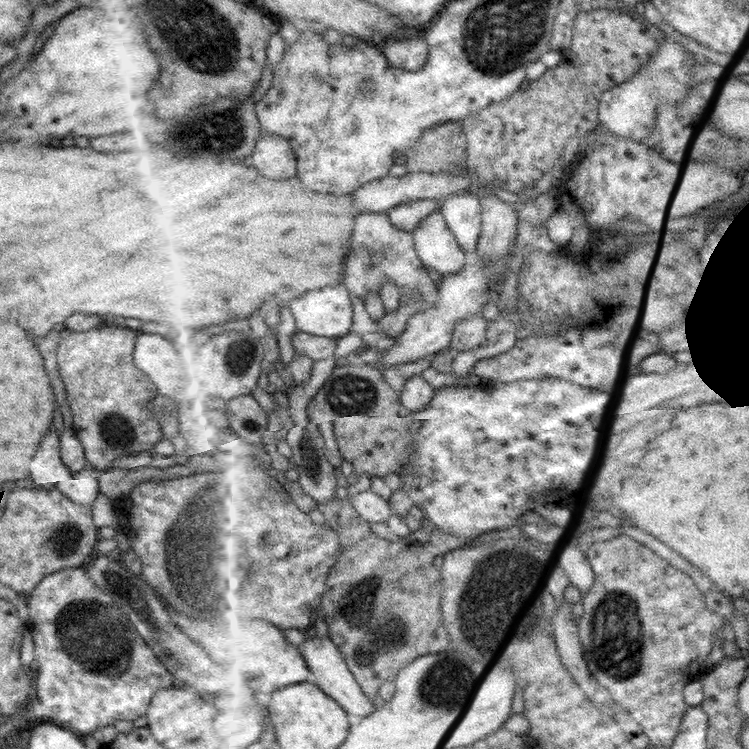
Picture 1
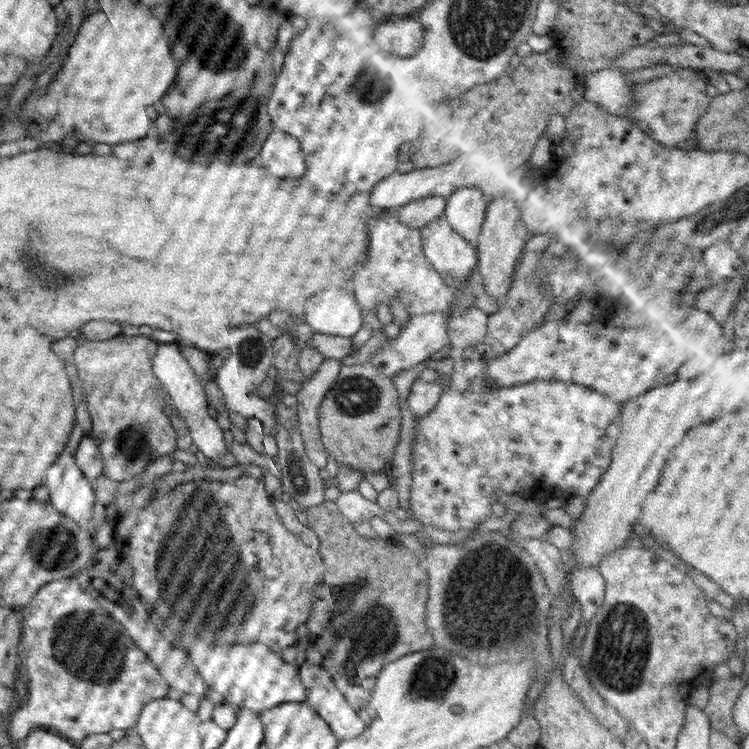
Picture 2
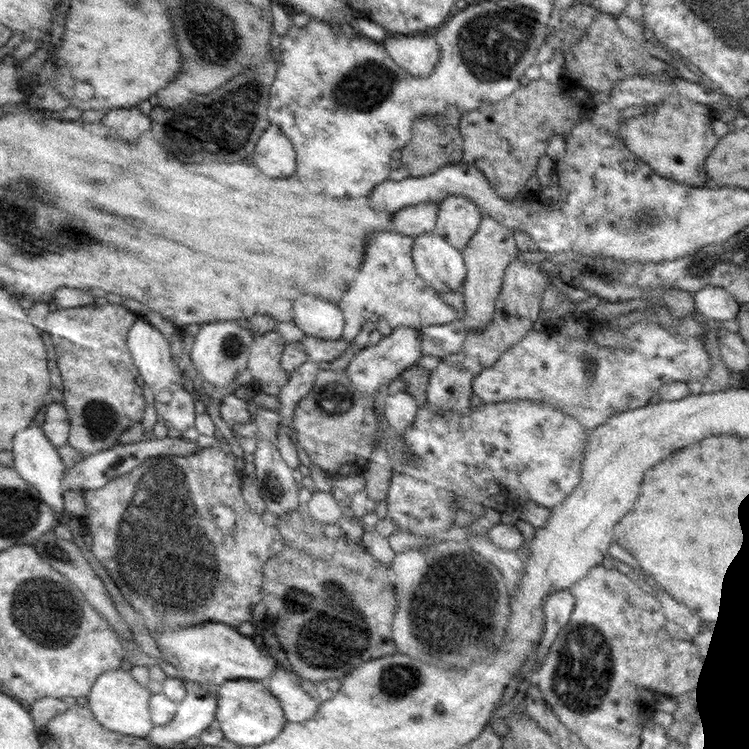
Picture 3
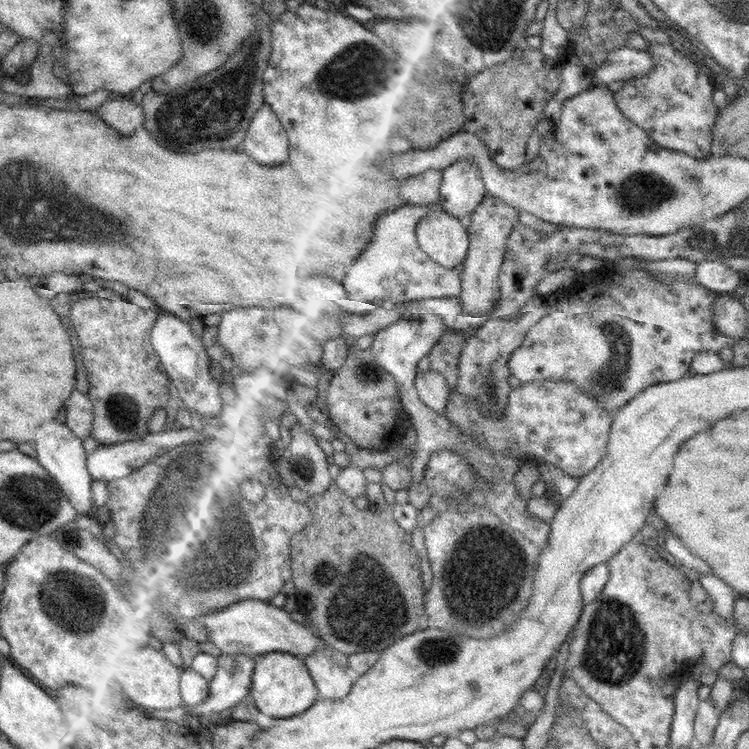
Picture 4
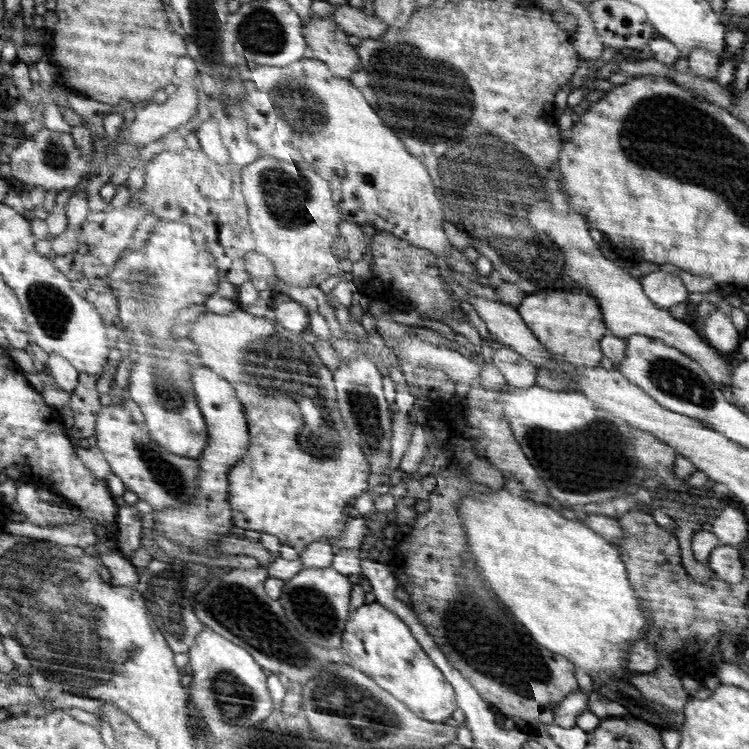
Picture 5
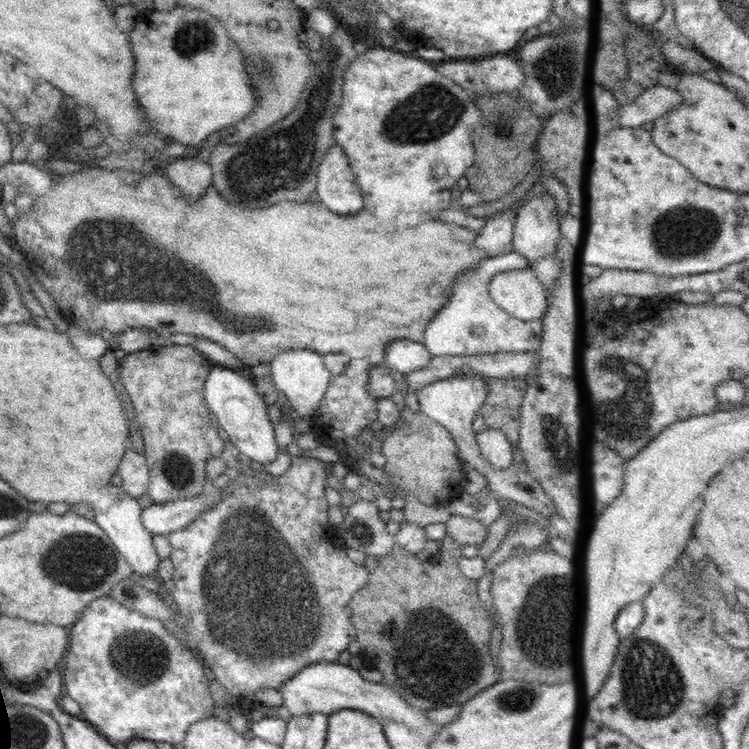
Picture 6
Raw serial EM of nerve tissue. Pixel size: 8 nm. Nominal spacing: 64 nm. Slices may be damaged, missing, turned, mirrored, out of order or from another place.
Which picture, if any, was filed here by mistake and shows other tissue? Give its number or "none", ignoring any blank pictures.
5

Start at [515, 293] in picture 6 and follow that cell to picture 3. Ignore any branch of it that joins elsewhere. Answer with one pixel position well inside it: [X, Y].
[440, 265]

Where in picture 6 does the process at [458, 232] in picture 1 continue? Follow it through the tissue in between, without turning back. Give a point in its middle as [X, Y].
[536, 234]

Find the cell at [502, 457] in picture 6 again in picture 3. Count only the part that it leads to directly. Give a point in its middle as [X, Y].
[400, 409]

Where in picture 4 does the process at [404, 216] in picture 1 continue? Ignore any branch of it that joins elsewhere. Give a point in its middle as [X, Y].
[423, 190]

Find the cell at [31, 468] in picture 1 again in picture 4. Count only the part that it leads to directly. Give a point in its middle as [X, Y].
[59, 450]

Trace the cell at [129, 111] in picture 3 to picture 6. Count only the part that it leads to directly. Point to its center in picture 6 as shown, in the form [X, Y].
[192, 176]

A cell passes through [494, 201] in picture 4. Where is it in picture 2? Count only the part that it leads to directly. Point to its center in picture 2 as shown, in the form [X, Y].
[499, 243]

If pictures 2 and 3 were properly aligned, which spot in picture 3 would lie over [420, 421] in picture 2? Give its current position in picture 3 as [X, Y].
[396, 427]

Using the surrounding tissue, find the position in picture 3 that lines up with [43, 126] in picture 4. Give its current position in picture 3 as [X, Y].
[51, 140]

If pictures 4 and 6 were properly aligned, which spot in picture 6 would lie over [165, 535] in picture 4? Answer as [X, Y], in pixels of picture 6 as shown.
[225, 584]

